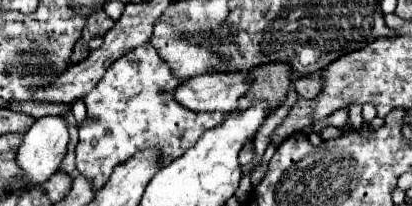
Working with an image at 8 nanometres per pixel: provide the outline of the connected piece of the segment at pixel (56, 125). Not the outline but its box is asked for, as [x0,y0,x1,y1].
[17,117,69,187]

